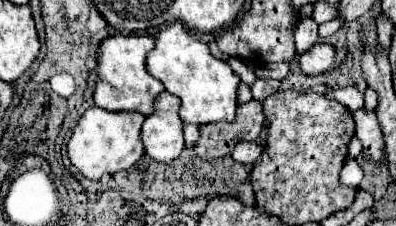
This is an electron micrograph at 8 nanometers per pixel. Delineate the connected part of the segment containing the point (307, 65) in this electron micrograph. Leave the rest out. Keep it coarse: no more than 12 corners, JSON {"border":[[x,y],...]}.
{"border":[[317,43],[299,57],[307,75],[333,67],[335,47]]}

